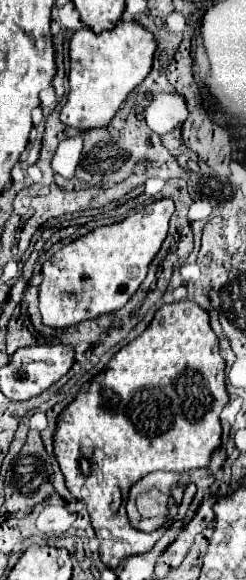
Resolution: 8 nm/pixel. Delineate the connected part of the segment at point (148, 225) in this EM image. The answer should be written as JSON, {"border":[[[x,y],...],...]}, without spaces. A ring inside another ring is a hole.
{"border":[[[160,199],[132,217],[94,229],[56,251],[42,265],[42,283],[38,295],[42,323],[60,329],[124,307],[144,281],[148,265],[160,251],[172,213],[174,203],[170,199]]]}

